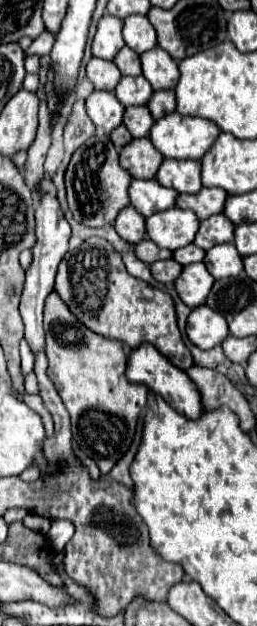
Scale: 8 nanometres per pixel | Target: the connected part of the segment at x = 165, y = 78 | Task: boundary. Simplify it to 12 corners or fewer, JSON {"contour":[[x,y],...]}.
{"contour":[[162,48],[140,56],[142,74],[154,90],[174,88],[178,62]]}

